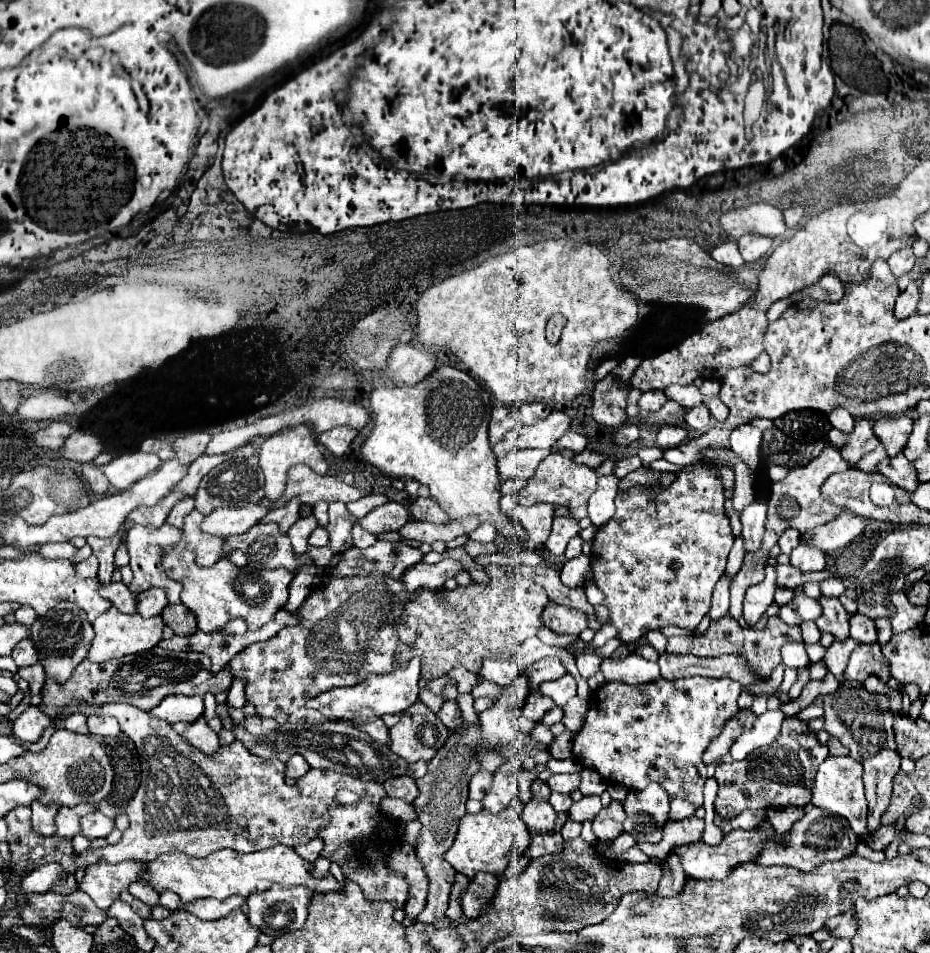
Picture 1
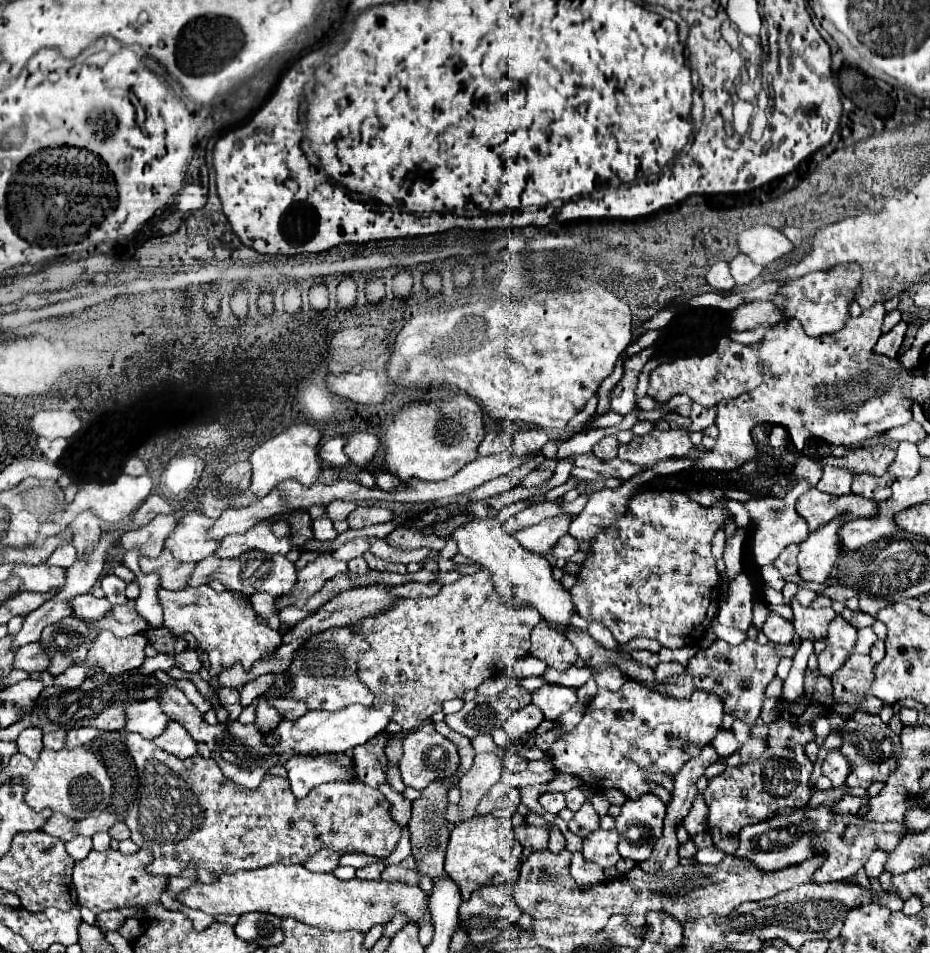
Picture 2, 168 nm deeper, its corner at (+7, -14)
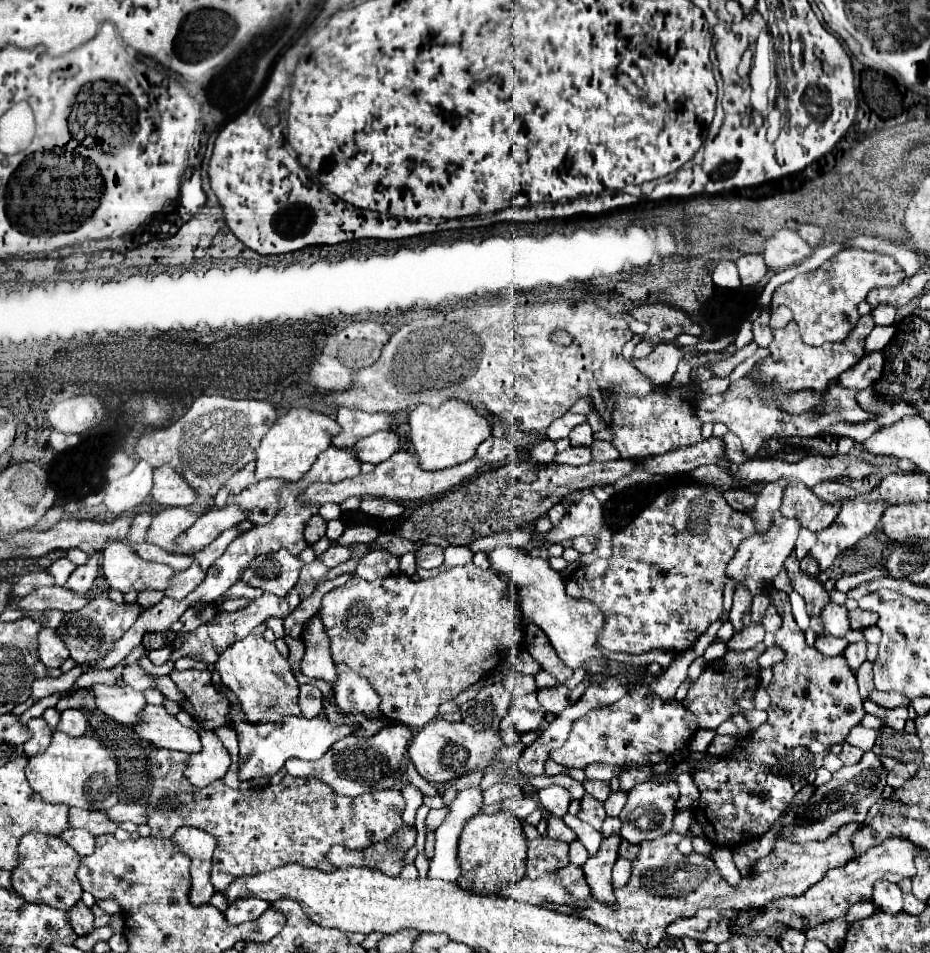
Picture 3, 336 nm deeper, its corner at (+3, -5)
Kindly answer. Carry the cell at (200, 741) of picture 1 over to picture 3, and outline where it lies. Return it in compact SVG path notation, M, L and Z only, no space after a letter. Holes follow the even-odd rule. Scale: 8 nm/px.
M146 705L144 721L140 725L134 725L134 731L156 747L186 753L198 753L202 749L198 733L190 727L184 727L174 715L164 709L164 705Z

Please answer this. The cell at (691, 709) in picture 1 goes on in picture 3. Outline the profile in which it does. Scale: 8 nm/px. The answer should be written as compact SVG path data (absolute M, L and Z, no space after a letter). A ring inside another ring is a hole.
M625 694L616 703L594 709L580 717L568 741L550 753L550 757L564 767L584 769L590 763L612 763L620 767L640 767L664 763L670 755L684 751L688 741L698 731L698 719L676 699L662 699L658 695L646 695L635 700Z

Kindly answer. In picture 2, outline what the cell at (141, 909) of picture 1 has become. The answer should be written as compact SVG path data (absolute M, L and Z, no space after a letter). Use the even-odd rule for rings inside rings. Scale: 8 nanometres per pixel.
M118 910L112 912L102 912L96 916L96 924L100 926L100 930L118 930L118 926L122 926L124 916Z

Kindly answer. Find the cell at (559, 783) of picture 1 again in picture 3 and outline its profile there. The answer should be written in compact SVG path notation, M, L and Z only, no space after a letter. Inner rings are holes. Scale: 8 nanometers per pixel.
M550 785L546 789L538 789L538 799L540 799L542 807L546 807L552 815L562 817L568 811L570 793L568 793L568 789L564 789L560 785Z

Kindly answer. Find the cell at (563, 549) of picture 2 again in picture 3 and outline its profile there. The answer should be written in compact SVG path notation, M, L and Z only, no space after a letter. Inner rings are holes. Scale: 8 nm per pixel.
M582 535L582 537L574 537L572 539L572 549L576 549L578 553L590 553L594 549L594 545L596 545L594 537Z

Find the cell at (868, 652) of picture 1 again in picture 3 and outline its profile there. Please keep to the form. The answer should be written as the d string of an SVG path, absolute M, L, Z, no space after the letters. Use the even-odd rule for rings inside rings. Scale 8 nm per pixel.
M860 641L860 643L852 643L846 647L844 651L844 657L850 665L852 671L856 671L864 661L866 661L866 641Z

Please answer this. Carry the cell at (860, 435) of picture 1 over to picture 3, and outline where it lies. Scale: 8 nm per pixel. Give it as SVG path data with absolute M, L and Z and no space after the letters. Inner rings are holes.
M820 481L812 491L826 503L838 503L854 497L852 487L848 487L844 481Z

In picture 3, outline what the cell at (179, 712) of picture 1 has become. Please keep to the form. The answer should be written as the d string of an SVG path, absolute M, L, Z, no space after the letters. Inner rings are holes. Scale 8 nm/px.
M94 685L96 705L102 713L116 719L122 725L136 725L142 721L142 709L146 707L144 693L132 689L130 685Z

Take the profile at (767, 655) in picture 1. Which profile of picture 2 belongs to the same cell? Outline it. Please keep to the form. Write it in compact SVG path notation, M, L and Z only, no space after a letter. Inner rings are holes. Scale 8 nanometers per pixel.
M722 640L714 642L706 650L698 650L694 658L690 658L686 672L680 676L672 676L664 682L666 690L676 698L690 698L694 690L716 694L722 704L724 712L734 714L736 720L742 720L748 726L754 726L760 706L764 702L764 688L776 676L776 666L780 658L776 654L776 644L758 644L754 640L746 640L740 646L730 646Z

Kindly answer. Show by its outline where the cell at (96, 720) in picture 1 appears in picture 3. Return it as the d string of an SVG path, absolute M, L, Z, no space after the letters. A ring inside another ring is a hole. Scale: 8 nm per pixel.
M68 709L66 713L62 713L62 719L58 723L58 731L64 731L66 735L72 737L84 735L86 727L88 727L88 717L78 709Z

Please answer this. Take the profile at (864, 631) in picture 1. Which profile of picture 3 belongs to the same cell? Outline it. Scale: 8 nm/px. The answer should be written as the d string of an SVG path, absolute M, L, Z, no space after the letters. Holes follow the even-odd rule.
M828 603L822 611L822 623L824 629L834 635L834 637L844 637L850 631L850 619L848 619L848 609L844 605Z

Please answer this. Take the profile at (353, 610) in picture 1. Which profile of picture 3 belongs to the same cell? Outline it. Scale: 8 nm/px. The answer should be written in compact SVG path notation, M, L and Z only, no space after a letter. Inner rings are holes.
M336 665L336 681L332 683L332 691L340 709L348 713L374 711L380 715L380 697L374 693L370 683L364 677L358 677L358 673L354 673L348 665Z

